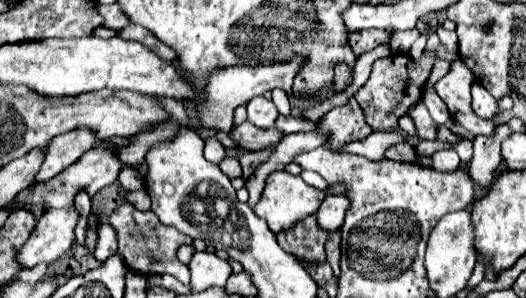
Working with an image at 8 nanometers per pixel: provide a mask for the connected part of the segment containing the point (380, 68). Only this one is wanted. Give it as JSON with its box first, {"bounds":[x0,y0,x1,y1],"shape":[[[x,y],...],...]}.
{"bounds":[355,47,457,131],"shape":[[[439,47],[437,51],[423,51],[423,57],[419,61],[413,61],[411,57],[405,55],[391,55],[385,59],[377,59],[373,63],[373,71],[369,81],[355,93],[357,103],[361,105],[361,109],[365,111],[367,123],[373,127],[373,131],[391,131],[397,129],[397,119],[401,115],[405,115],[419,99],[423,93],[423,85],[429,77],[429,71],[433,67],[433,61],[441,57],[447,61],[455,61],[457,55],[447,53],[443,47]]]}

